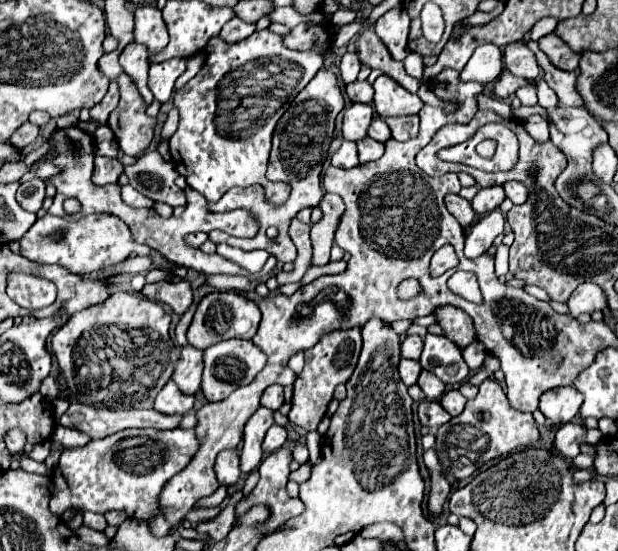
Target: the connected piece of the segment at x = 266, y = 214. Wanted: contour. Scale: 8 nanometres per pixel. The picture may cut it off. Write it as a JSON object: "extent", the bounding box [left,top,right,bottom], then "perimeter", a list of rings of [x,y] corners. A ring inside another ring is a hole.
{"extent":[209,69,345,263],"perimeter":[[[319,69],[317,75],[309,81],[309,85],[293,99],[291,107],[285,111],[285,115],[281,117],[281,121],[277,123],[275,133],[273,133],[273,147],[271,147],[271,157],[269,157],[269,167],[267,167],[267,179],[283,181],[283,183],[291,185],[289,199],[281,205],[271,205],[265,199],[265,189],[259,185],[253,185],[247,189],[241,189],[241,187],[229,189],[219,201],[209,203],[209,211],[225,213],[225,211],[233,211],[233,209],[247,209],[257,217],[257,221],[261,223],[261,229],[259,229],[257,237],[253,237],[253,239],[237,239],[237,237],[231,237],[231,235],[215,229],[215,231],[211,231],[211,241],[227,243],[227,245],[239,247],[243,251],[263,249],[263,251],[275,255],[281,263],[295,261],[297,249],[295,249],[293,241],[289,239],[287,229],[289,229],[291,219],[301,209],[319,205],[321,197],[325,195],[325,189],[321,187],[321,171],[323,171],[323,163],[327,159],[327,149],[331,145],[335,117],[343,109],[343,105],[345,103],[343,103],[343,95],[337,85],[335,73],[329,69]],[[271,225],[275,225],[279,229],[279,237],[275,237],[275,239],[269,239],[265,235],[265,229]]]}

